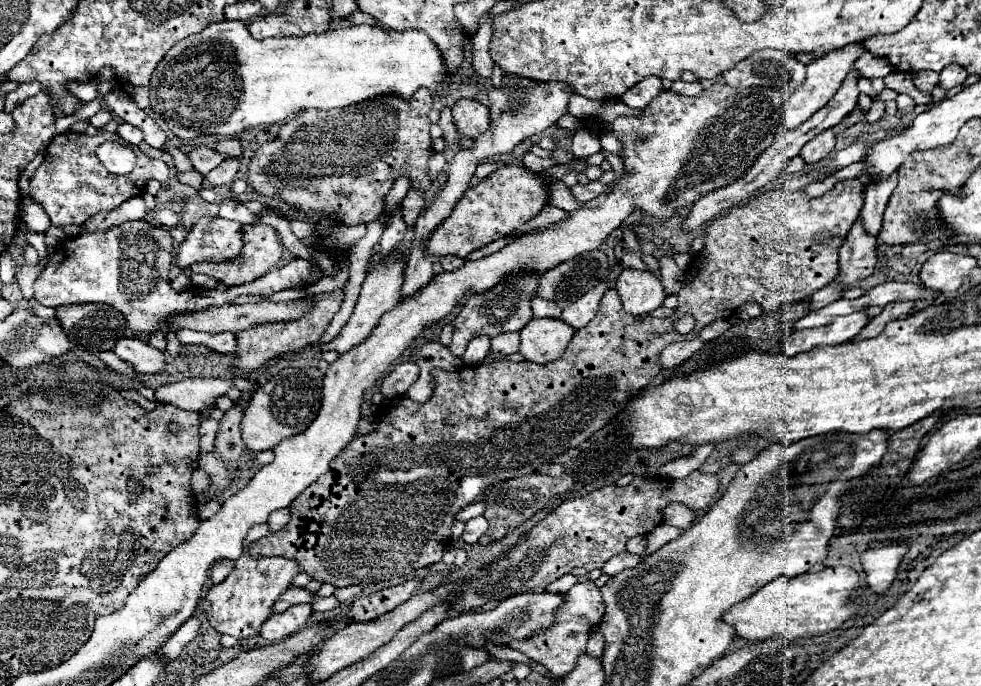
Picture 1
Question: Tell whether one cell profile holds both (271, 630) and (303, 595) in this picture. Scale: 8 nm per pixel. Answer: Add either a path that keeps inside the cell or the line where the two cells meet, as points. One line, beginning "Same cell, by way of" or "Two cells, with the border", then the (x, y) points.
Two cells, with the border (273, 613), (284, 612), (285, 610), (287, 610), (287, 608), (289, 608), (289, 606), (294, 606), (295, 604), (309, 603), (311, 605)

